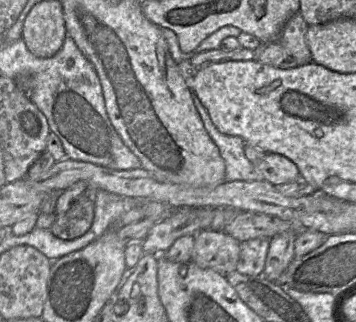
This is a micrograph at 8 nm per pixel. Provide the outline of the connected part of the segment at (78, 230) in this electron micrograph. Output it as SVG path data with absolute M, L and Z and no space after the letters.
M90 190L72 204L63 215L56 216L50 230L62 240L74 240L84 235L92 226L95 212L94 193Z

